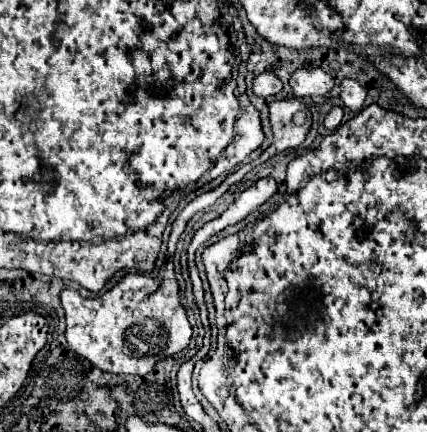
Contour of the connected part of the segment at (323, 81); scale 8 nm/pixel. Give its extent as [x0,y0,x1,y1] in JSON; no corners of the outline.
[290,68,334,96]

